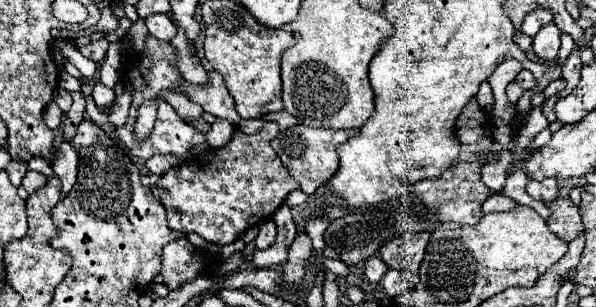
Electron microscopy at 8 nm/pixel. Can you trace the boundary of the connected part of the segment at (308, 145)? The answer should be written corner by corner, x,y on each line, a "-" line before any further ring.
297,124
293,128
281,130
279,136
271,142
275,154
281,158
283,166
289,170
291,178
295,178
305,194
313,194
319,186
325,186
327,180
339,170
339,154
337,146
347,142
359,130
331,130
331,128
311,128
305,124

